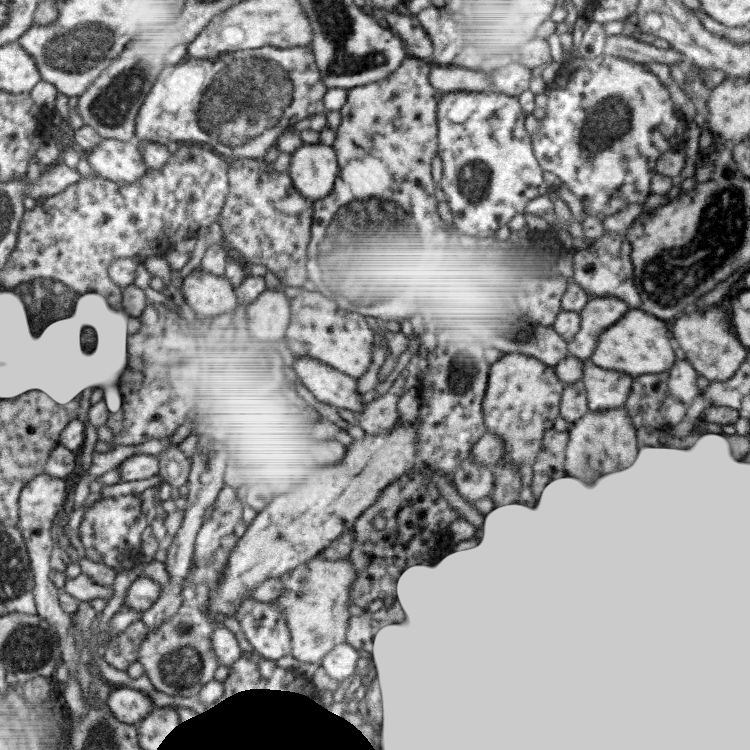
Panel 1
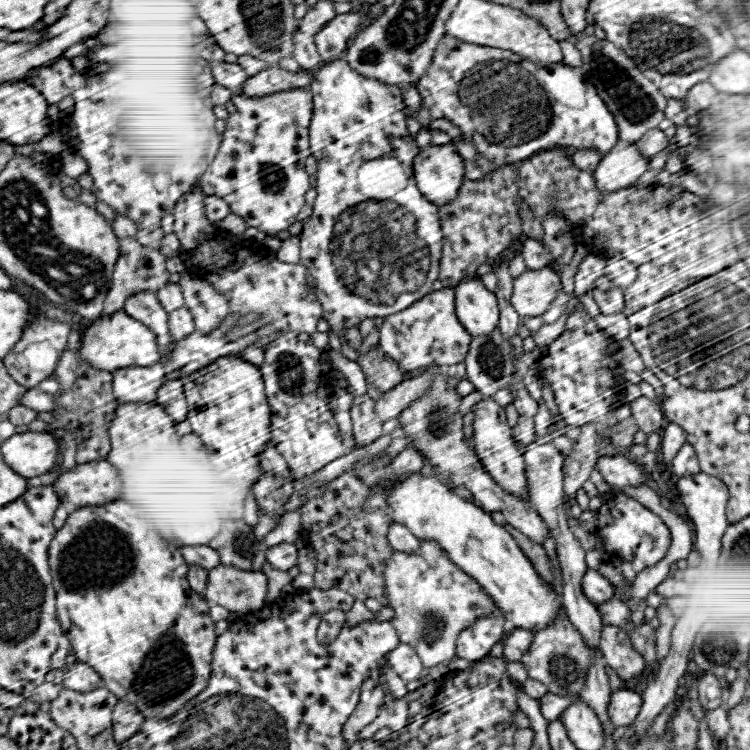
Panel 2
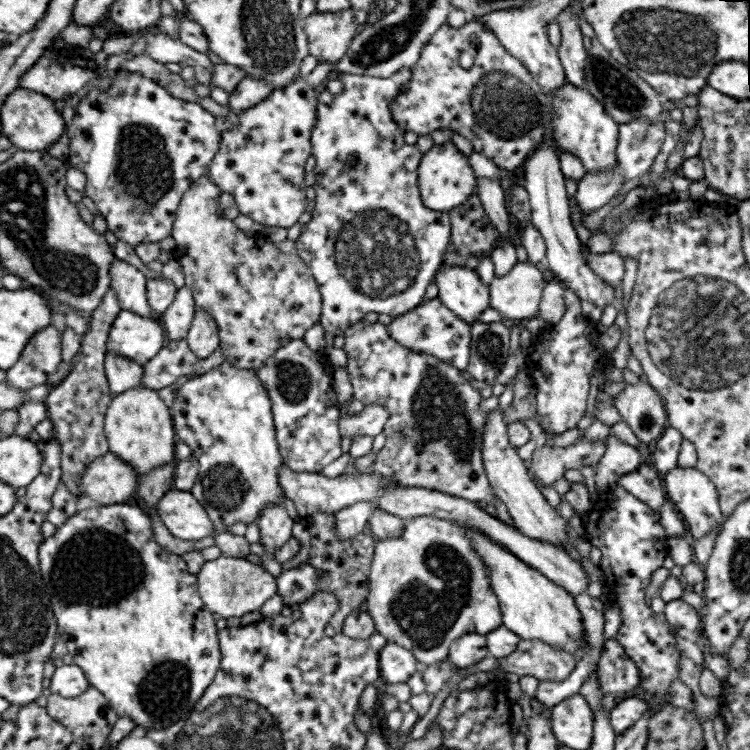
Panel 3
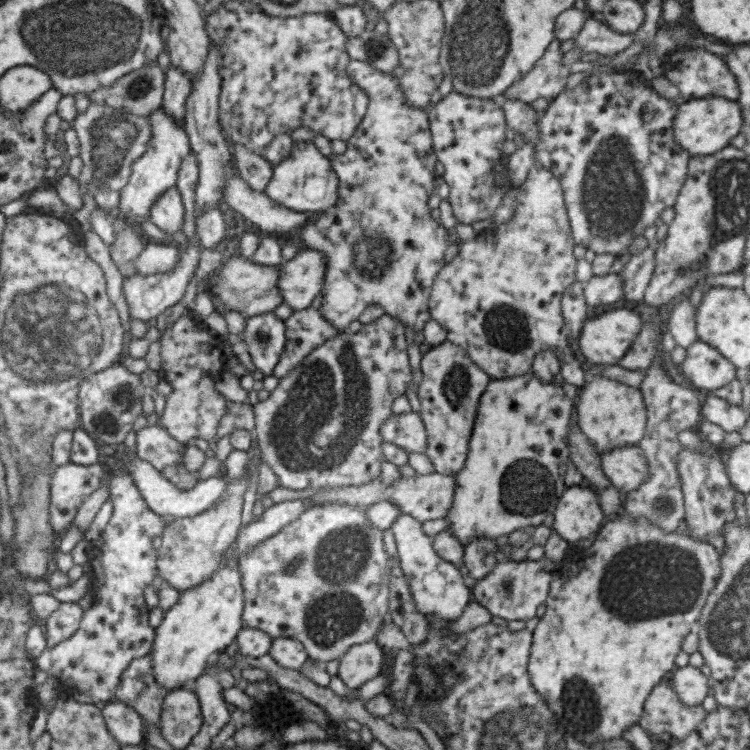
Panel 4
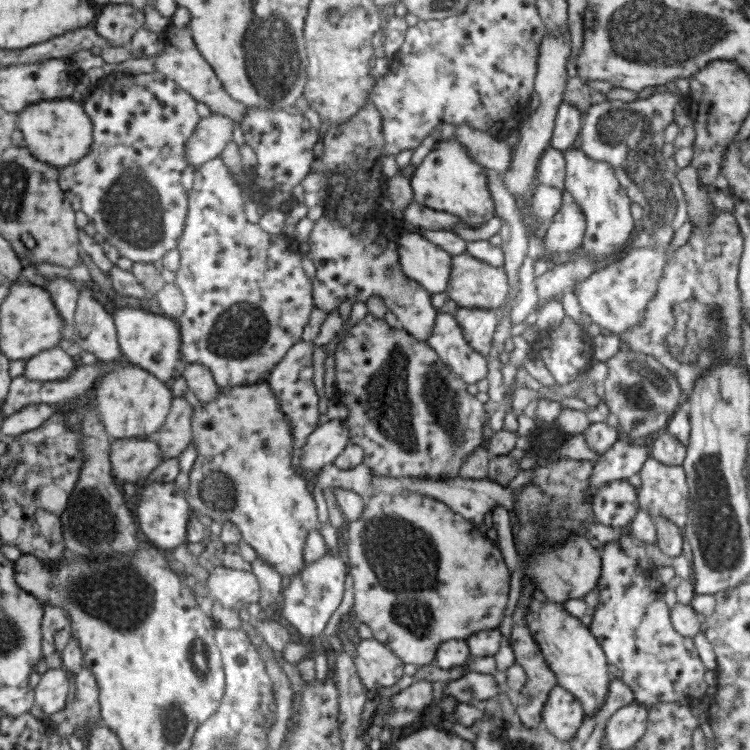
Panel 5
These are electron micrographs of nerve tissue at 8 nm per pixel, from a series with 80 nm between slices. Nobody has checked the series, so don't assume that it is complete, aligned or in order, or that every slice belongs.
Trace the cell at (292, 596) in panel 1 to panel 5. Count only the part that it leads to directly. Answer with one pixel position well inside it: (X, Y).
(421, 576)

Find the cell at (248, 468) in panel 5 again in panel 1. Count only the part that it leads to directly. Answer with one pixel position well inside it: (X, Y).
(523, 398)

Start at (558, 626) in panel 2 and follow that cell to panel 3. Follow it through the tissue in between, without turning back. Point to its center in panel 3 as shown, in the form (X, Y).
(533, 658)

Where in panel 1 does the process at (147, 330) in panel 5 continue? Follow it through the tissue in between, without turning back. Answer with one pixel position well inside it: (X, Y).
(638, 344)

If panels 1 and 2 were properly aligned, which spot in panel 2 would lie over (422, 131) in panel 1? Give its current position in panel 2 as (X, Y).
(327, 131)

